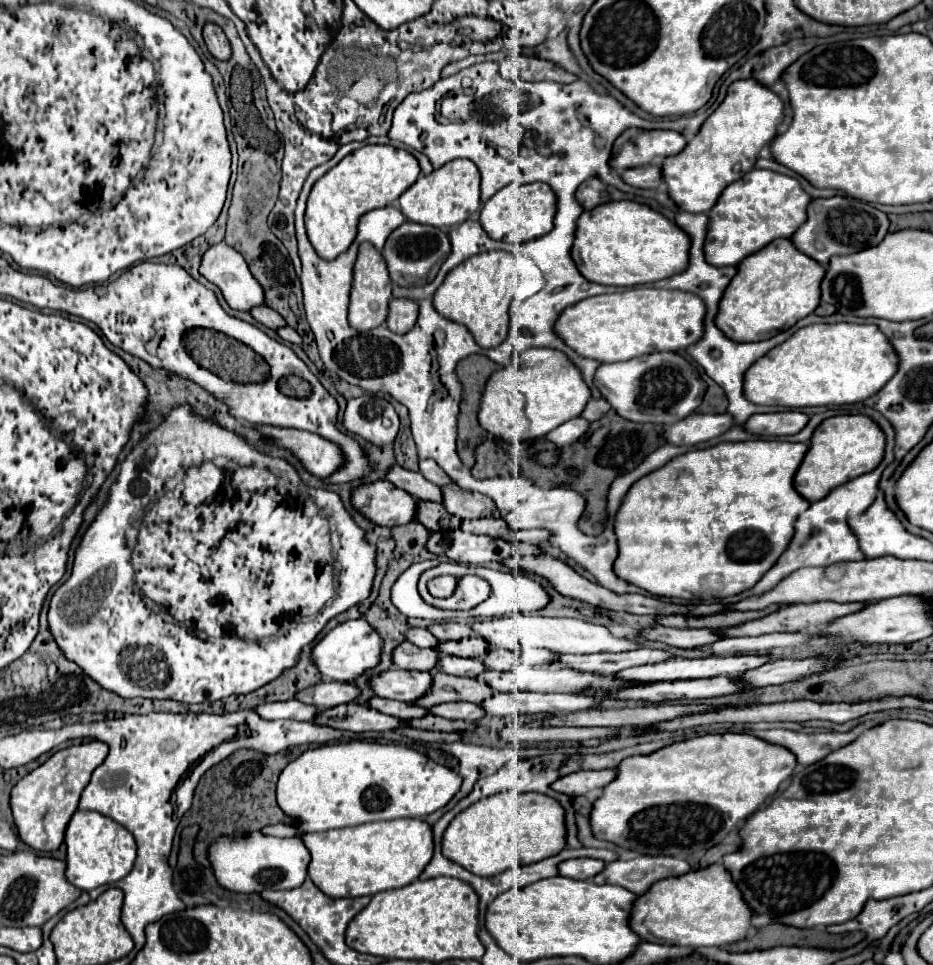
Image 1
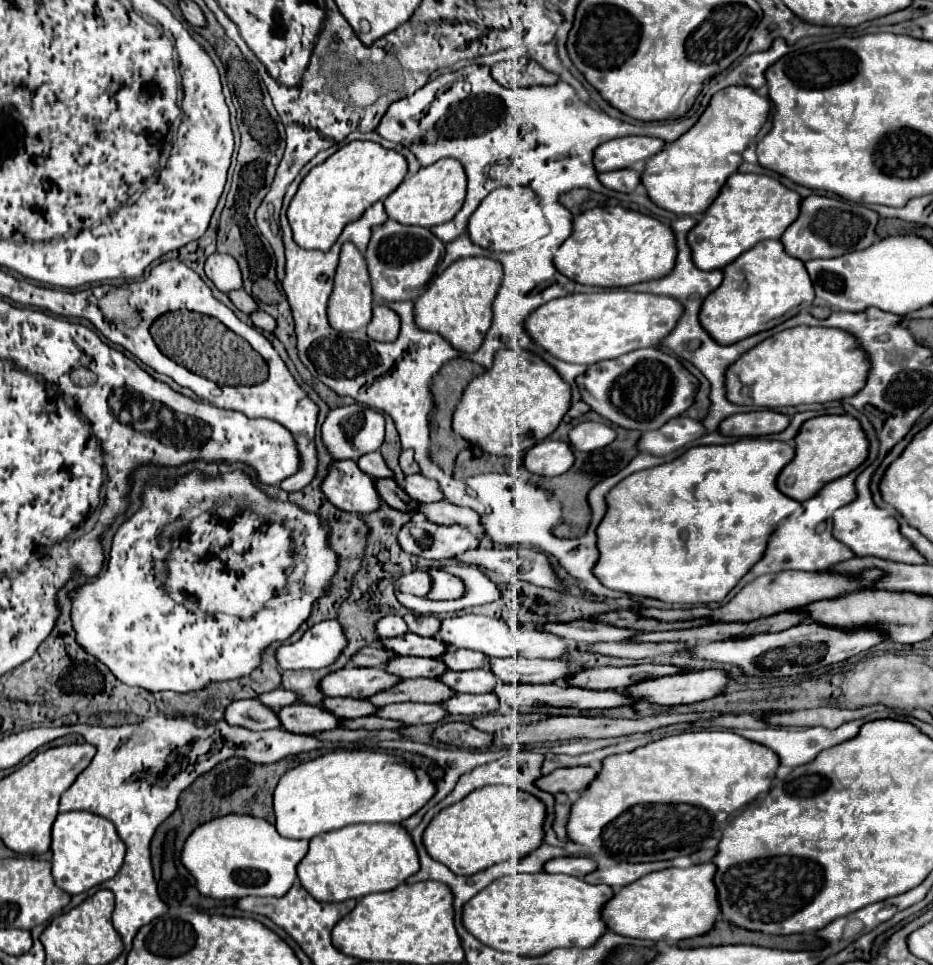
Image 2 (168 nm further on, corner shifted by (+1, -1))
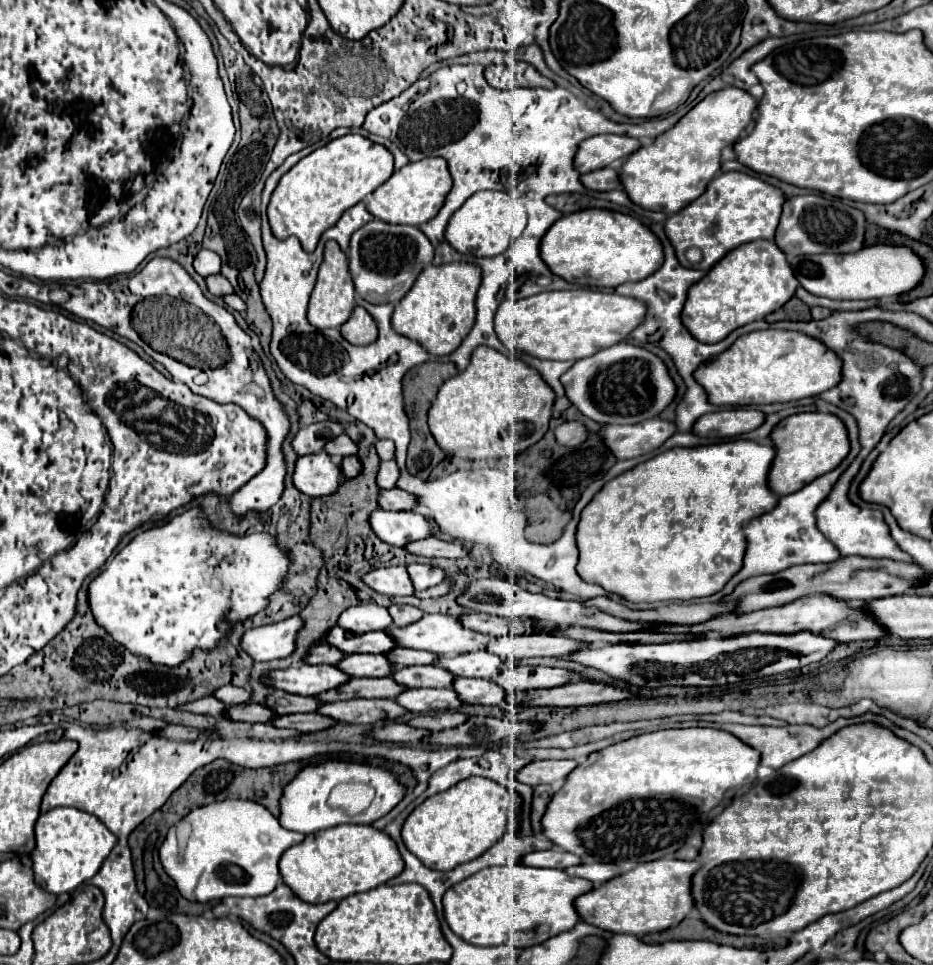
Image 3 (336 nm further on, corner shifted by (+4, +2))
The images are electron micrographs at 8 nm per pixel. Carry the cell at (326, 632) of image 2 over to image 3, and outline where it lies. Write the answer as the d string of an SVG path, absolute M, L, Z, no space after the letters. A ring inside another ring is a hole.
M293 616L293 618L289 618L285 622L279 622L279 624L247 630L243 640L241 640L243 650L255 662L279 660L279 658L291 656L297 648L295 640L299 638L299 632L305 626L305 622L301 622L301 620L303 618Z

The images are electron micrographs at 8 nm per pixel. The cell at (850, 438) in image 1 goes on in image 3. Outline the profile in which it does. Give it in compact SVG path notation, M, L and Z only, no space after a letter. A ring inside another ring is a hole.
M805 412L785 418L771 432L771 440L775 444L777 456L769 470L769 488L777 496L793 494L821 474L835 470L851 450L845 424L835 414L823 412Z

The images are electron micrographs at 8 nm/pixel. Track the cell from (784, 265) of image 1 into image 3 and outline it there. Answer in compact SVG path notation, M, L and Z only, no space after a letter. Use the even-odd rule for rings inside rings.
M757 240L731 250L717 266L713 266L707 276L691 286L685 308L683 324L701 342L719 342L733 330L763 320L767 314L775 312L795 296L799 282L791 270L787 256L771 240Z

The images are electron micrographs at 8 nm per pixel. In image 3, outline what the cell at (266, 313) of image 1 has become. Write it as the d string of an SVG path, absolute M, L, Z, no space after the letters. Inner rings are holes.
M215 274L215 276L205 278L205 280L207 280L207 288L209 288L211 294L215 294L215 296L233 294L233 286L231 286L231 282L223 274Z

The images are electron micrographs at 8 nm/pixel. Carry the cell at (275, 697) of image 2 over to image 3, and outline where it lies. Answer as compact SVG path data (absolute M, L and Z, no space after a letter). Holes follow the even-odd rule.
M221 686L221 690L217 690L217 694L213 696L229 706L235 706L235 704L247 704L251 700L251 690L237 686Z

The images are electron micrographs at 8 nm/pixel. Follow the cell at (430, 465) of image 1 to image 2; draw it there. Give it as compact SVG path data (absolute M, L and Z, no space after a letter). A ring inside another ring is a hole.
M402 449L400 451L400 467L406 475L412 475L412 473L418 473L418 463L414 461L414 453L410 449Z

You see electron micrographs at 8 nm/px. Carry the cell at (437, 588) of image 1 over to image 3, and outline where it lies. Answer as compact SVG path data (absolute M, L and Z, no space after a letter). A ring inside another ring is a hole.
M405 566L373 570L373 572L365 574L365 584L377 592L389 594L389 596L411 596L415 592Z

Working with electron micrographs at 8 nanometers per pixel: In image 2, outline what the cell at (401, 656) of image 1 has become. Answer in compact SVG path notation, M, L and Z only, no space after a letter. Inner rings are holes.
M370 645L368 649L360 649L360 653L352 655L352 663L358 667L382 667L390 657L394 657L394 653L388 653L378 645Z

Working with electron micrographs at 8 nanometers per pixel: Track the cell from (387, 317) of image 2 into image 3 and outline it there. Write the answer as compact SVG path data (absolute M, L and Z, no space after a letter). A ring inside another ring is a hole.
M355 306L349 322L345 322L345 328L341 328L341 334L345 340L363 346L377 340L379 328L375 318L363 306Z

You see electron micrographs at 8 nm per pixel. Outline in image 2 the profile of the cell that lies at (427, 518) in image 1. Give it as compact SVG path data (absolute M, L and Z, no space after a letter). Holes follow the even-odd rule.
M374 479L374 487L378 491L378 495L382 497L382 501L386 501L390 507L414 513L416 511L416 503L412 505L410 499L406 497L406 493L402 493L404 489L400 489L392 479Z

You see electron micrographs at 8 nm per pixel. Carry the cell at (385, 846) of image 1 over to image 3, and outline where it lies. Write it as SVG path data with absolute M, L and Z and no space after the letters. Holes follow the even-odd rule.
M339 824L309 834L301 844L291 846L281 856L281 878L309 904L343 900L345 896L367 892L399 876L403 870L405 862L395 840L387 832L365 824Z

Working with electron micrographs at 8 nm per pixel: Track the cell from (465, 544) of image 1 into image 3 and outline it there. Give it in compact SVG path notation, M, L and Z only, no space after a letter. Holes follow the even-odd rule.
M377 510L371 514L371 526L383 542L401 548L415 540L433 538L433 526L429 518L417 512Z

